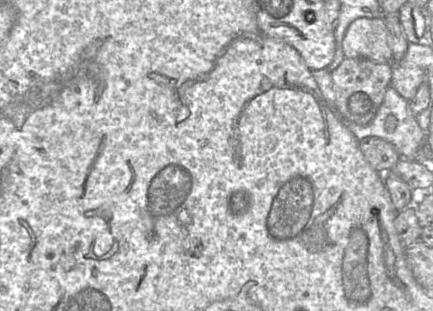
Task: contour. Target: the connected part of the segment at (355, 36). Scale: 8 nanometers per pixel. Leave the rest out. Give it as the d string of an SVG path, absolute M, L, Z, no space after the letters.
M384 17L358 18L351 22L341 40L340 49L344 58L390 63L392 51L387 41Z

